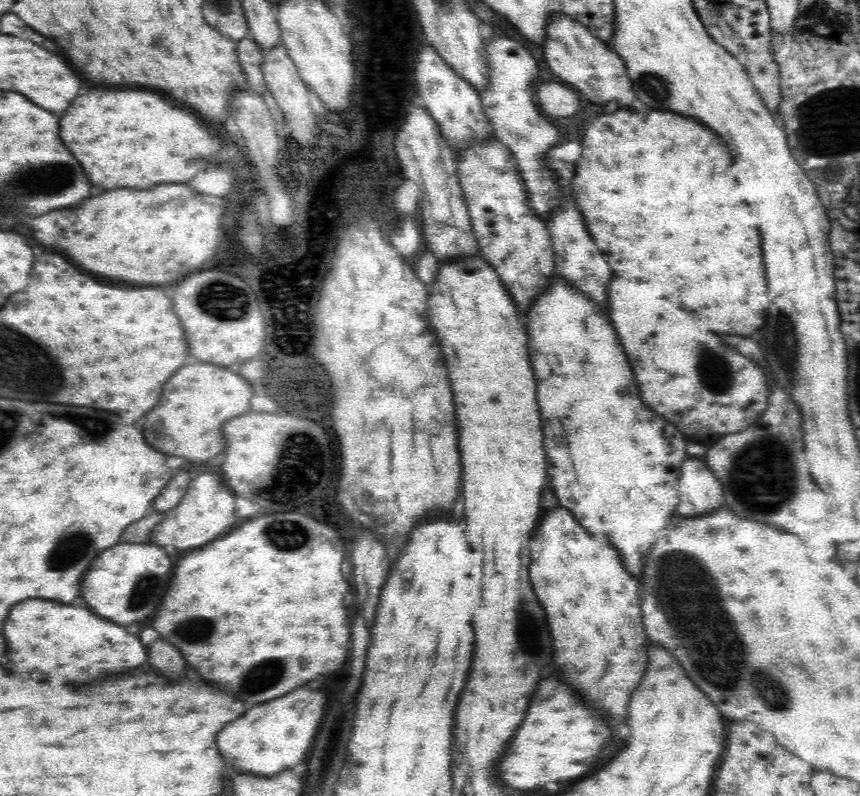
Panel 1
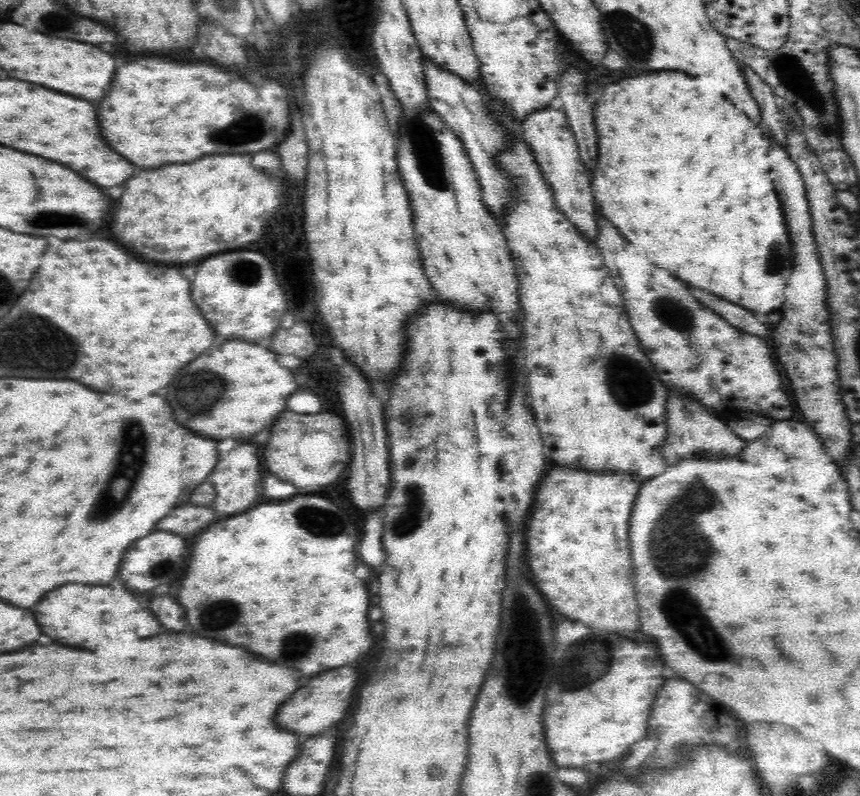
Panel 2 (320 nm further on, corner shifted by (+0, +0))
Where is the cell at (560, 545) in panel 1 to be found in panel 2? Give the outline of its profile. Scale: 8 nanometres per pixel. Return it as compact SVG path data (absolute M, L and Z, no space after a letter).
M554 466L538 484L532 504L526 544L528 562L536 578L536 586L552 600L560 614L574 622L592 626L592 630L610 630L622 634L624 630L639 631L639 605L636 586L632 580L632 562L628 548L628 520L634 501L642 486L642 478L622 472L586 472L566 466Z

